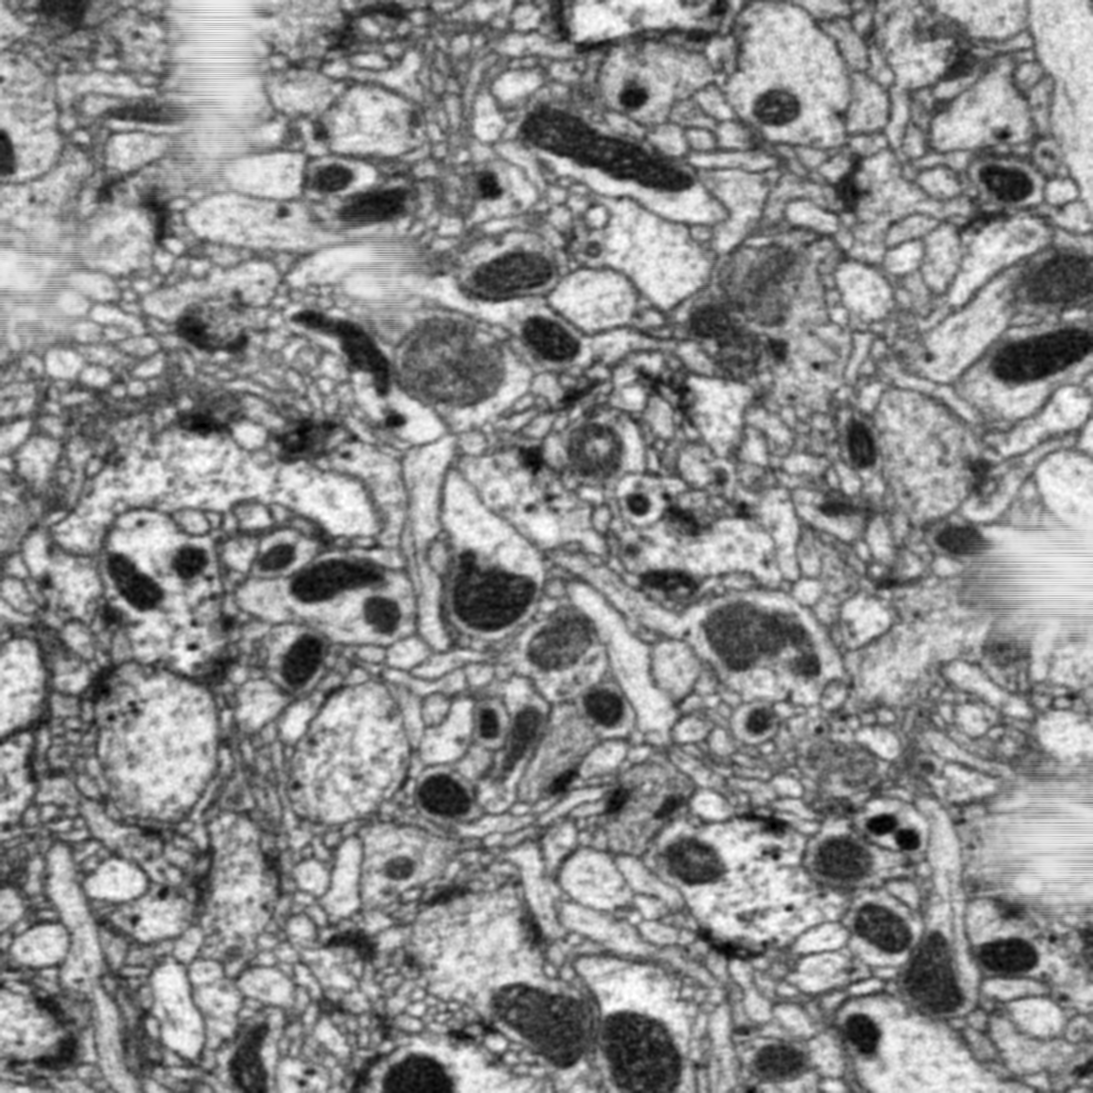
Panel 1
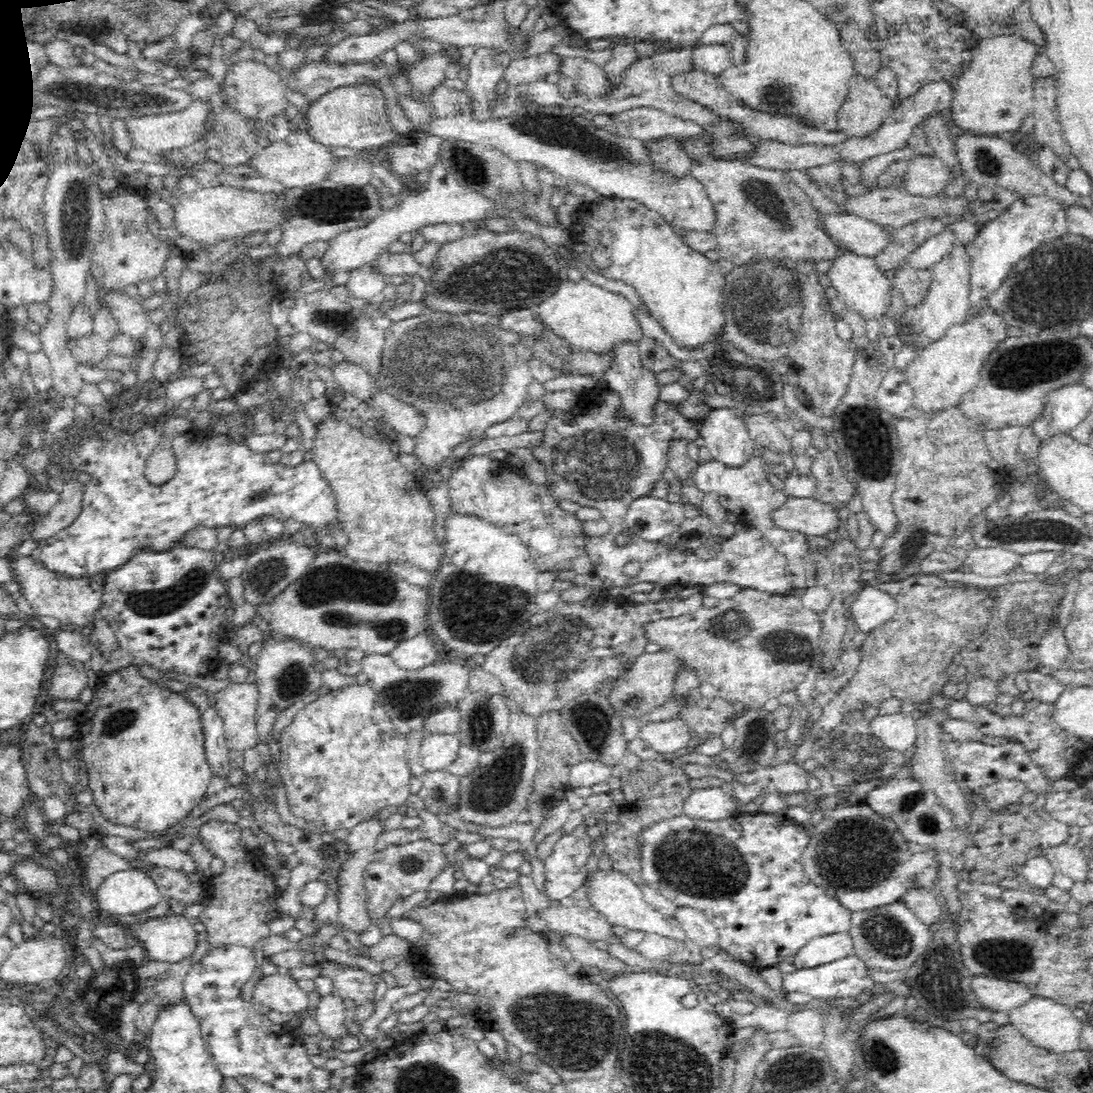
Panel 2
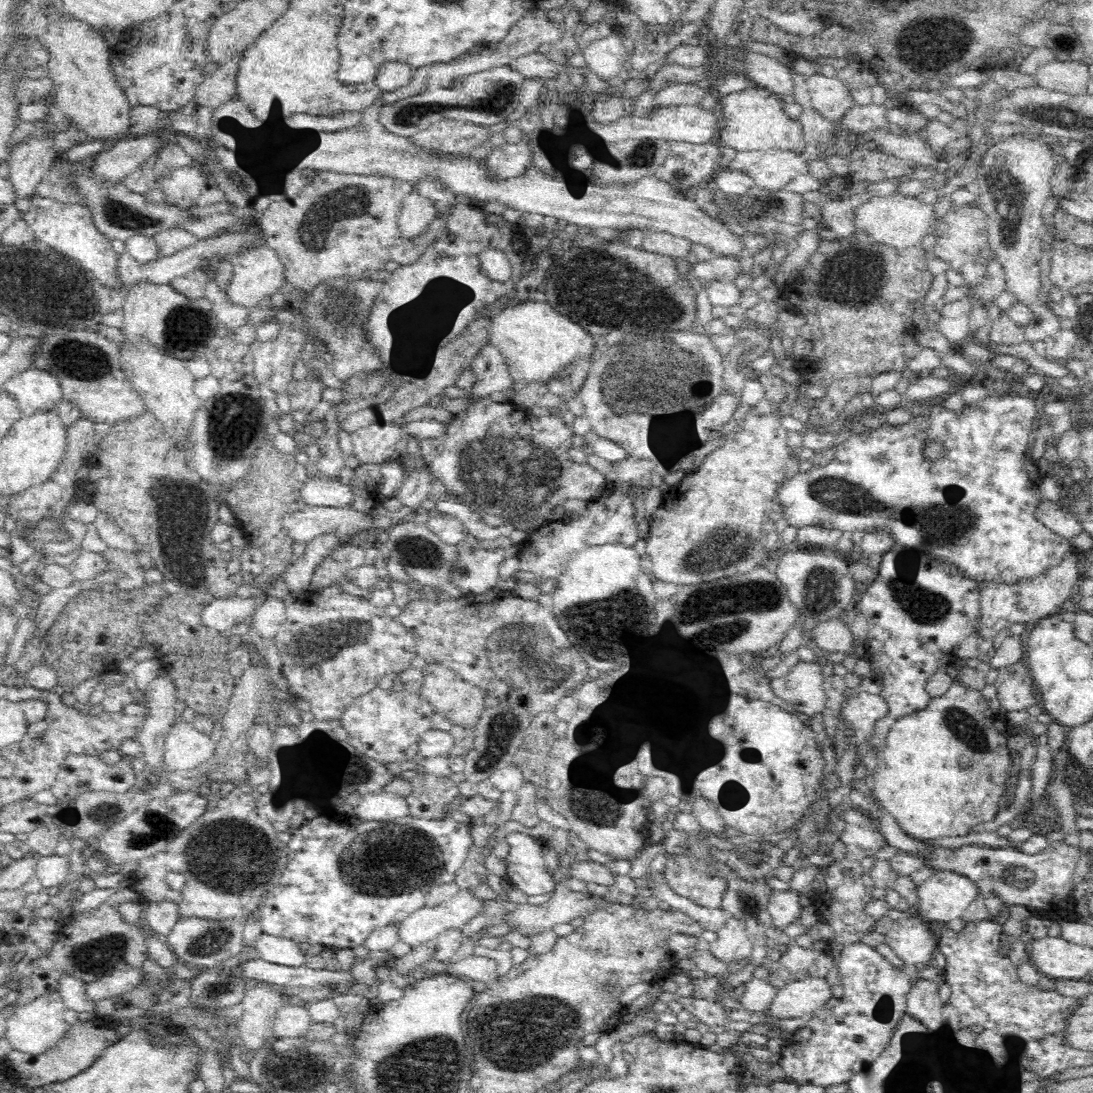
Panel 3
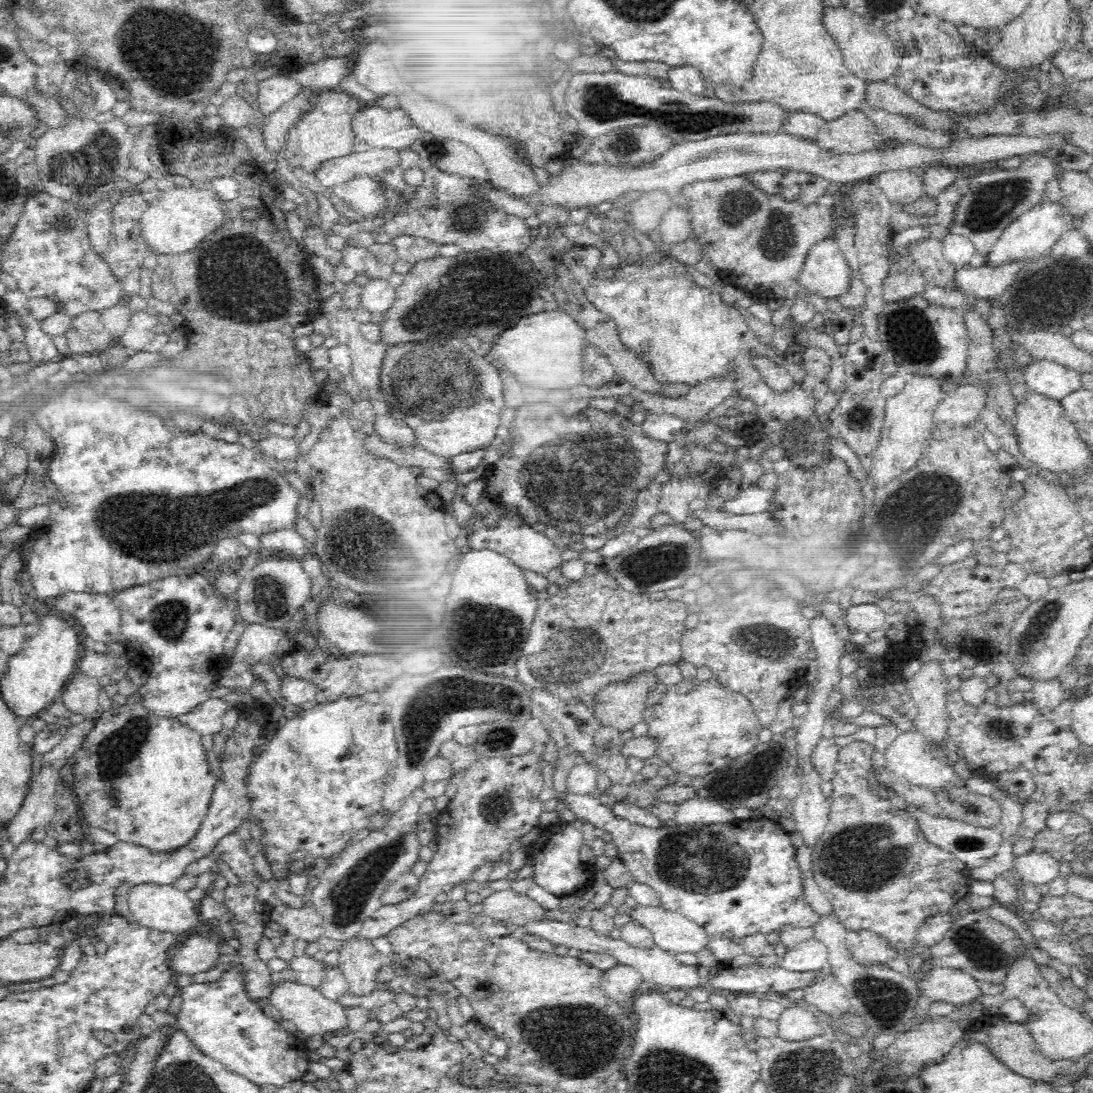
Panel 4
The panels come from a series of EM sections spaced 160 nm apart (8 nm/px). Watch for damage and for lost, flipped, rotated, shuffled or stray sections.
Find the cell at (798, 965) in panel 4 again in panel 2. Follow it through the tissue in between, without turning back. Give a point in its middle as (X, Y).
(824, 950)

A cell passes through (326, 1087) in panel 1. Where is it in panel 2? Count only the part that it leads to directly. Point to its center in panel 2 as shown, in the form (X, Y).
(245, 1045)

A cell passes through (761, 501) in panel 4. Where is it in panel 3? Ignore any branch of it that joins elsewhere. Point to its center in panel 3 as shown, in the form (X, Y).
(319, 492)

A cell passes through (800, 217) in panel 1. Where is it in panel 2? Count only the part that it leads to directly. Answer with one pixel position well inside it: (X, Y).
(852, 233)

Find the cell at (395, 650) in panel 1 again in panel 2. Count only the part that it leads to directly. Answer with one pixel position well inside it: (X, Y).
(421, 651)

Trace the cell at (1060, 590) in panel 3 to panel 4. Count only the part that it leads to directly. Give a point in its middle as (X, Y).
(101, 620)

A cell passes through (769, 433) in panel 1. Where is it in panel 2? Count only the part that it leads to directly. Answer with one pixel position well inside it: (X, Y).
(761, 430)

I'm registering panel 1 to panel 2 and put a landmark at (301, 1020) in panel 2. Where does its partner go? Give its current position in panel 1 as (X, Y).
(298, 1019)

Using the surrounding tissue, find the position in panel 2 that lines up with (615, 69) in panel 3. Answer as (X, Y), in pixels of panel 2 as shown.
(480, 71)

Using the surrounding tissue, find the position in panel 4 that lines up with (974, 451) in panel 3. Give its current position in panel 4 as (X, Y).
(118, 451)

